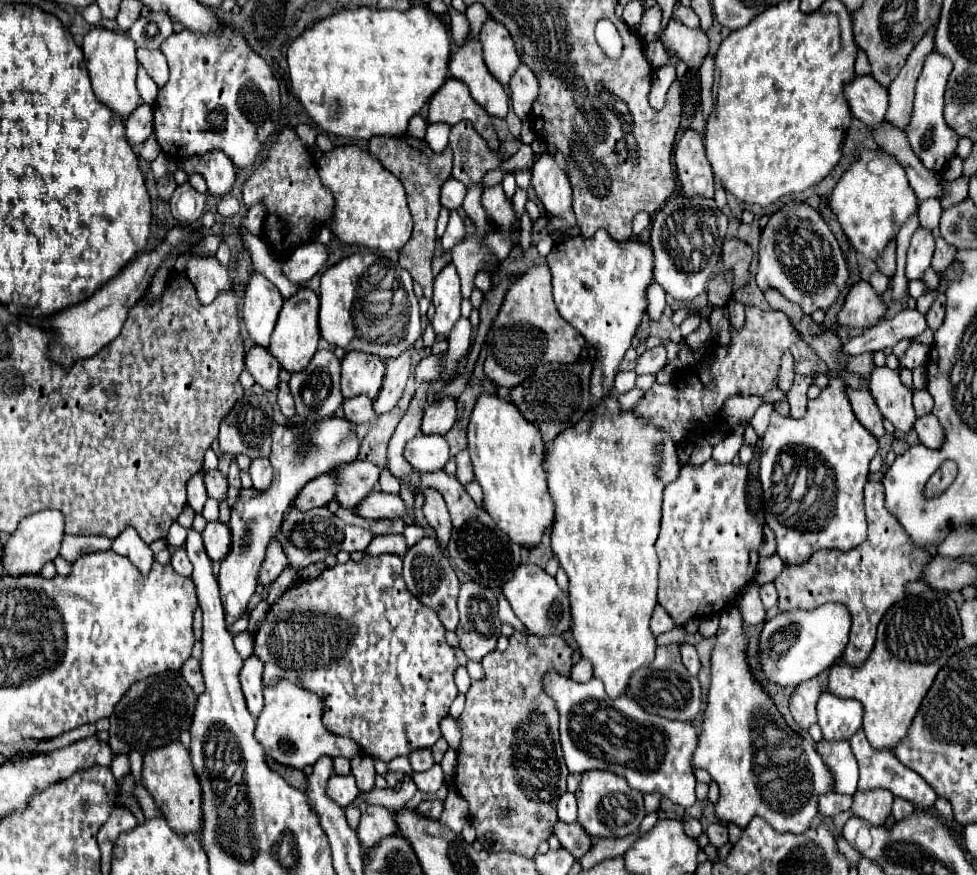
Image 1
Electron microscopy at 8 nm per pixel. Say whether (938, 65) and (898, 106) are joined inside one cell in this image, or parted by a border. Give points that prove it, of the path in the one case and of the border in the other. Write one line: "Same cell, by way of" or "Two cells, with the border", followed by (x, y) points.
Two cells, with the border (904, 131), (908, 128), (909, 122), (912, 118), (916, 85), (919, 76), (921, 75), (925, 58), (927, 57), (927, 54), (930, 54), (934, 49)

